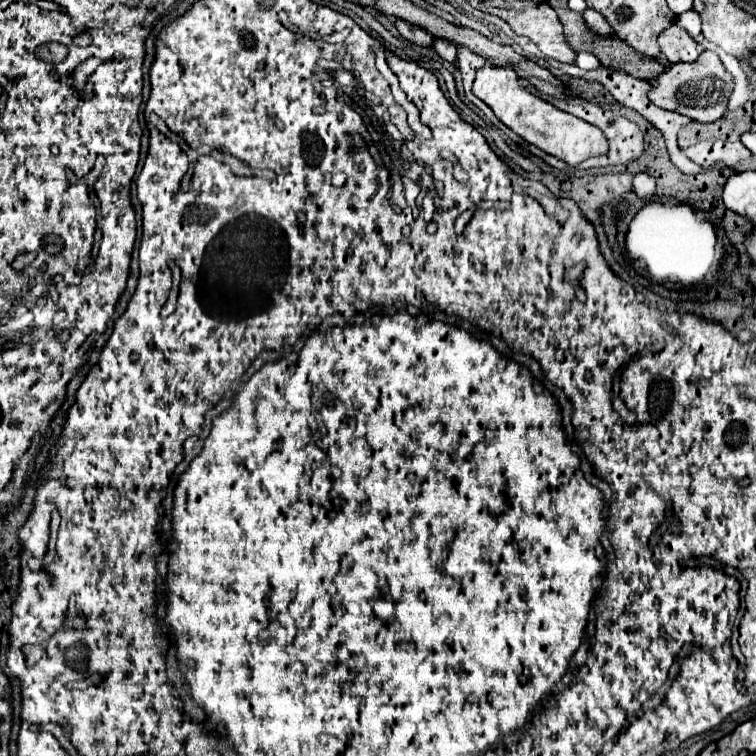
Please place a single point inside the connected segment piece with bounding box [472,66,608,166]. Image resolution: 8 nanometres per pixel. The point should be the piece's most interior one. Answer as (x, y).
(560, 134)

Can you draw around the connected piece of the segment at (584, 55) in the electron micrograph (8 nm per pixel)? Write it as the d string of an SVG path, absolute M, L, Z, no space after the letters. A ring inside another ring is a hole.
M578 52L576 64L580 68L584 68L584 70L596 70L596 68L600 68L600 60L592 52Z

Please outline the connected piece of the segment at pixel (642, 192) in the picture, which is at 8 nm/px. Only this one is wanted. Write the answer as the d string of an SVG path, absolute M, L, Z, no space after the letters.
M634 174L634 180L632 180L632 188L634 192L642 198L642 200L652 200L654 198L654 188L656 188L656 182L648 176L648 174Z

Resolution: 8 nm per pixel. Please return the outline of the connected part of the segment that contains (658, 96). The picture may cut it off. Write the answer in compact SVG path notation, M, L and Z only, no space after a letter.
M708 50L702 52L696 62L674 64L662 76L658 76L656 82L652 82L652 84L654 84L654 90L650 92L650 100L656 106L660 106L664 110L674 110L674 112L686 114L692 120L702 122L702 124L722 118L722 114L726 112L726 106L728 106L728 98L734 90L734 78L724 68L718 54L708 52Z

